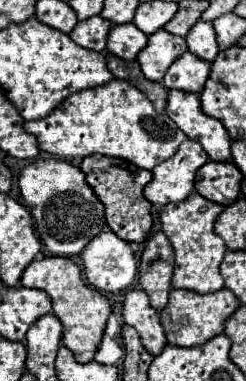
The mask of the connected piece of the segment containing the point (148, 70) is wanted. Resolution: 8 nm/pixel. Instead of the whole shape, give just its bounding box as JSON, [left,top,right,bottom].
[137,30,187,82]

